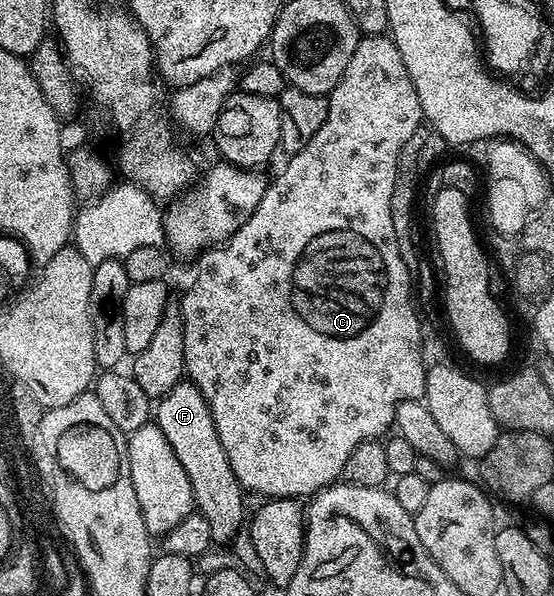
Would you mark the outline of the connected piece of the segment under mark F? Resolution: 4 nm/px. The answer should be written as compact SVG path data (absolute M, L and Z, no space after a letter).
M189 382L172 386L172 390L157 401L156 423L168 438L176 458L180 458L180 466L184 466L184 474L188 474L188 482L192 482L194 507L208 522L211 541L218 546L230 546L238 531L241 528L243 531L248 508L246 512L246 504L242 501L244 489L228 462L228 454L224 454L224 446L220 442L220 434L216 434L216 422L212 422L204 394Z

